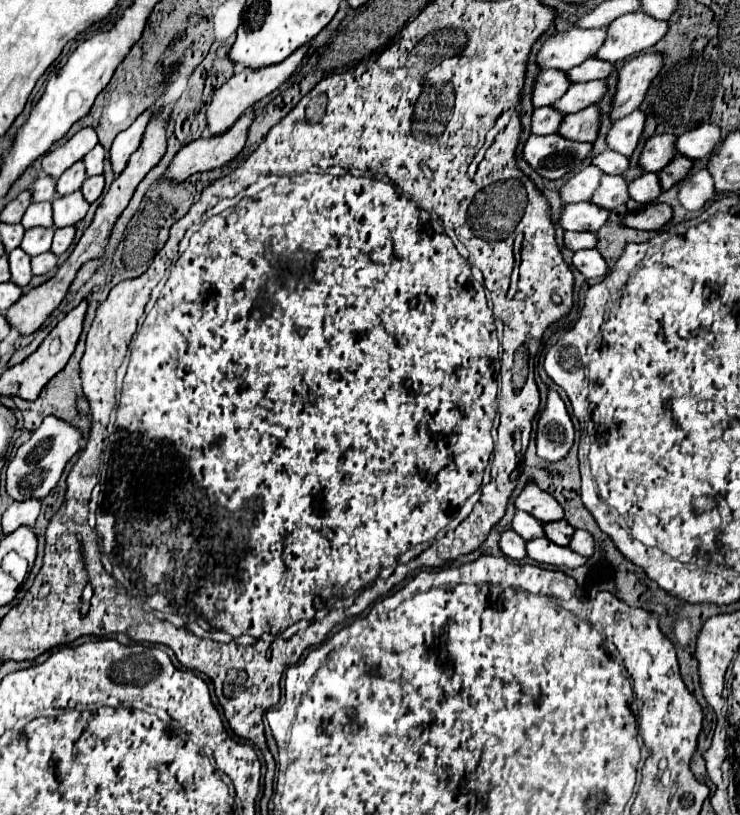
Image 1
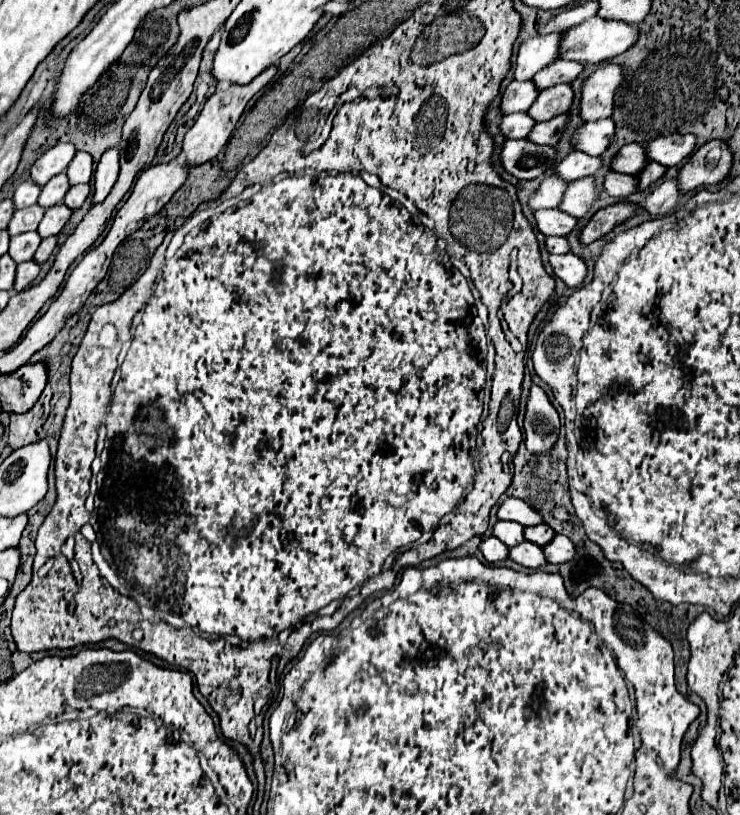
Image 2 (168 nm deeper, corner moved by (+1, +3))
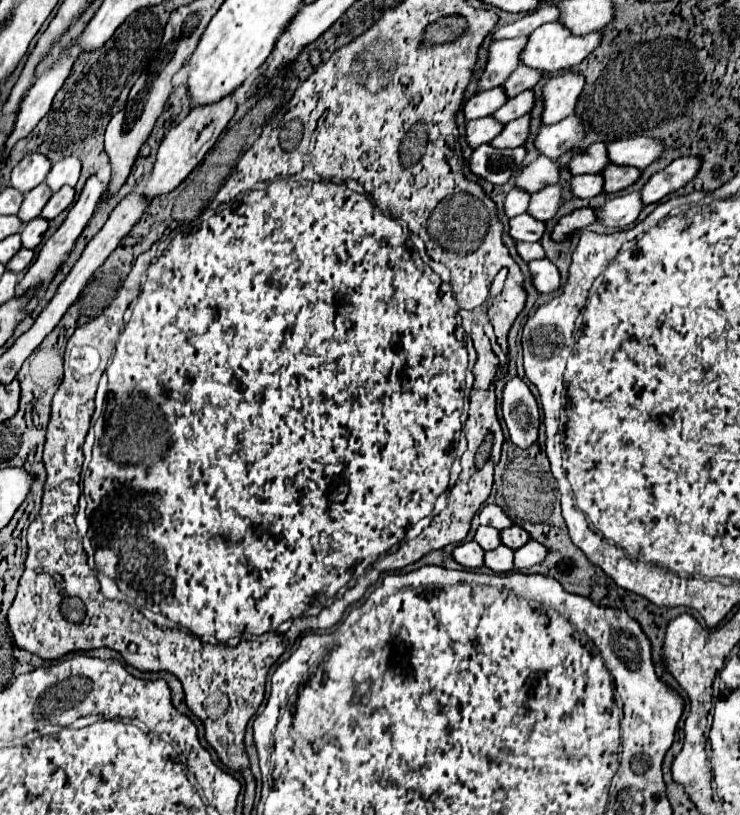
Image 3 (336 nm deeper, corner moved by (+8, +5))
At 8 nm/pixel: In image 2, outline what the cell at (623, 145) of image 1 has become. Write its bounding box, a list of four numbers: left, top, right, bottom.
[571,118,613,156]

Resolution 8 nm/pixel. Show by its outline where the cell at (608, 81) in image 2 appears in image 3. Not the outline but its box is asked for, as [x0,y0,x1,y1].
[544,72,586,124]

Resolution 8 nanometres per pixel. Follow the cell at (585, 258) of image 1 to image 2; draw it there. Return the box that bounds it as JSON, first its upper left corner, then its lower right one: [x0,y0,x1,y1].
[549,254,587,288]

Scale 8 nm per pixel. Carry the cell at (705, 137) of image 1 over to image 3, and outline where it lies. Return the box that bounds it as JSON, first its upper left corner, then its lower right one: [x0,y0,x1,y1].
[608,136,664,170]

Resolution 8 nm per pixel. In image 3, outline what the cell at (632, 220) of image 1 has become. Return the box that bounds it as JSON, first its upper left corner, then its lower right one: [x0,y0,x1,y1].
[552,208,596,242]

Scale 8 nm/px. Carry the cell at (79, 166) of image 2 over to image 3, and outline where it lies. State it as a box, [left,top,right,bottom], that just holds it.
[46,156,80,192]

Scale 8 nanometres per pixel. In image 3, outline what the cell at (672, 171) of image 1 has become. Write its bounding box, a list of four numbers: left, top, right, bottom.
[602,166,640,192]

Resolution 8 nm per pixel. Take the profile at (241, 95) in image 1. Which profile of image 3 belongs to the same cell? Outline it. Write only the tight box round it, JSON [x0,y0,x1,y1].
[144,94,236,198]

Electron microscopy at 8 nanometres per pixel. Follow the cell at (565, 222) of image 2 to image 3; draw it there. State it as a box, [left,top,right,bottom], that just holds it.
[510,214,546,242]

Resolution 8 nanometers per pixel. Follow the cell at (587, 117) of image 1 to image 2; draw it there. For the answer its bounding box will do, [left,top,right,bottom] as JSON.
[527,114,567,146]

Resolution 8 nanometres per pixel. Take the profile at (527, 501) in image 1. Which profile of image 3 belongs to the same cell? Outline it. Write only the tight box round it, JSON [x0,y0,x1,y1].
[480,504,514,530]

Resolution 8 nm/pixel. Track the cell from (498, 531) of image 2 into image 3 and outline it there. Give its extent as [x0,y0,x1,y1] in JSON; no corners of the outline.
[474,526,500,550]

